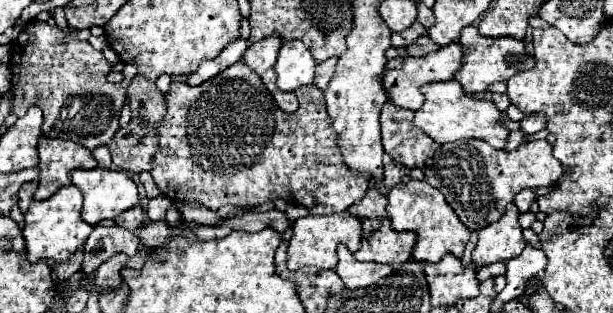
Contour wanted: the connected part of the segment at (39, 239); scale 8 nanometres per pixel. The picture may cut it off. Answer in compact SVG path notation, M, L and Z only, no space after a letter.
M64 186L48 200L32 200L28 212L24 214L24 240L30 262L40 262L52 258L54 262L64 262L76 248L86 242L92 226L80 218L82 194L76 186Z

